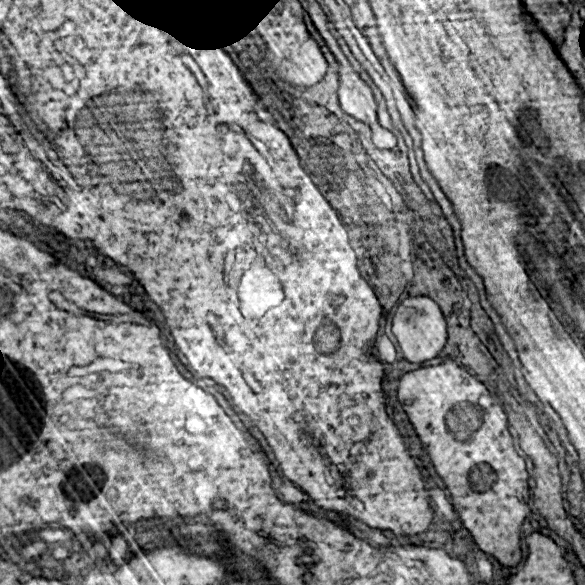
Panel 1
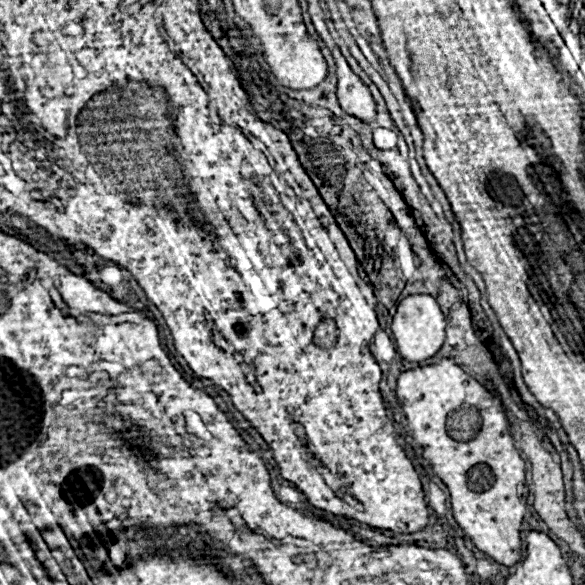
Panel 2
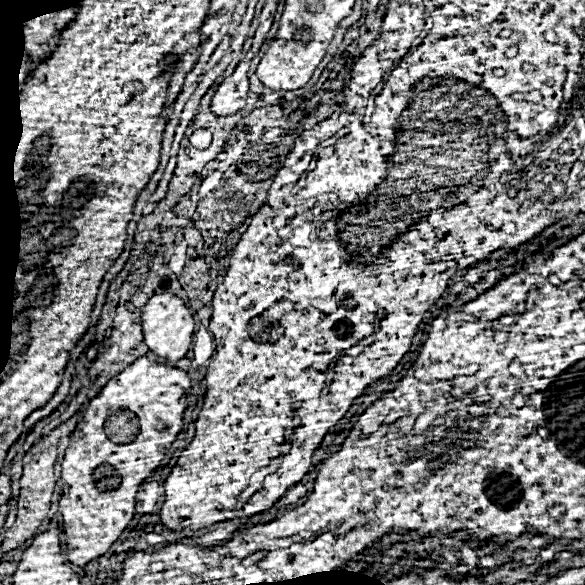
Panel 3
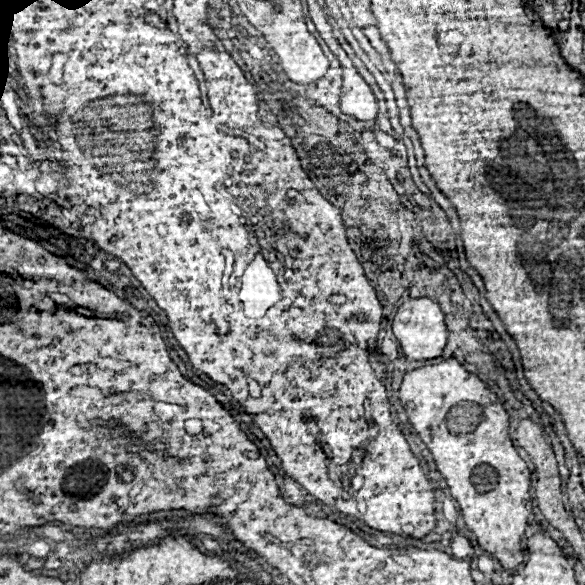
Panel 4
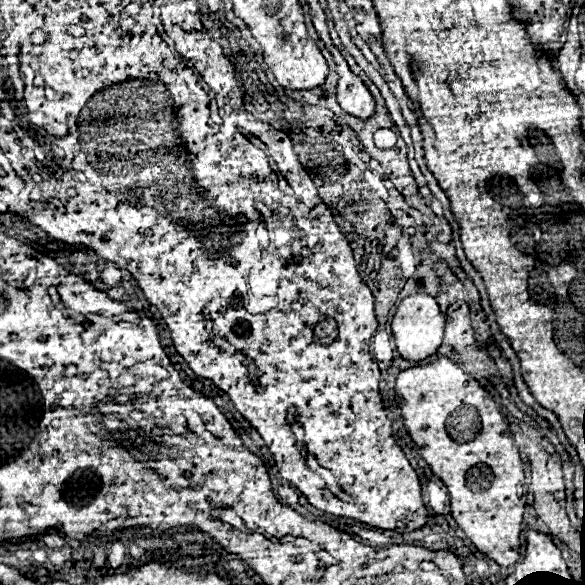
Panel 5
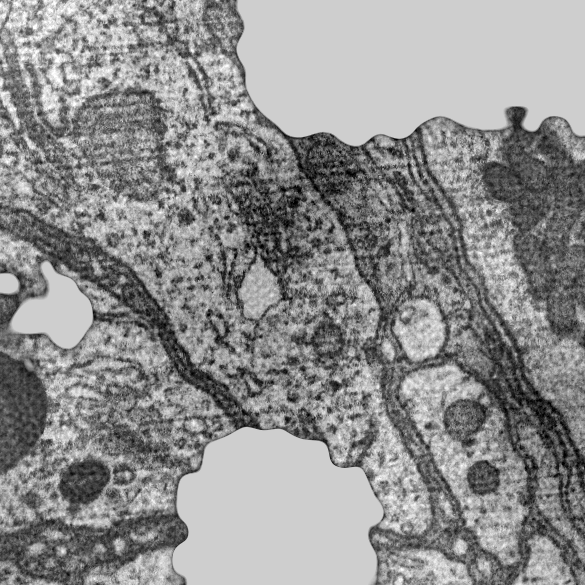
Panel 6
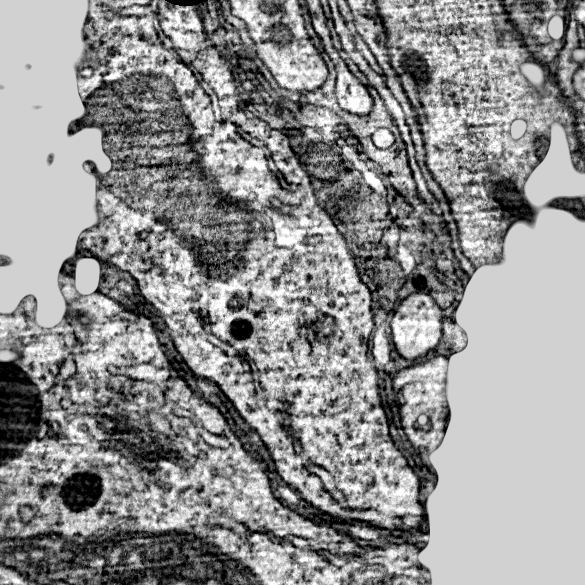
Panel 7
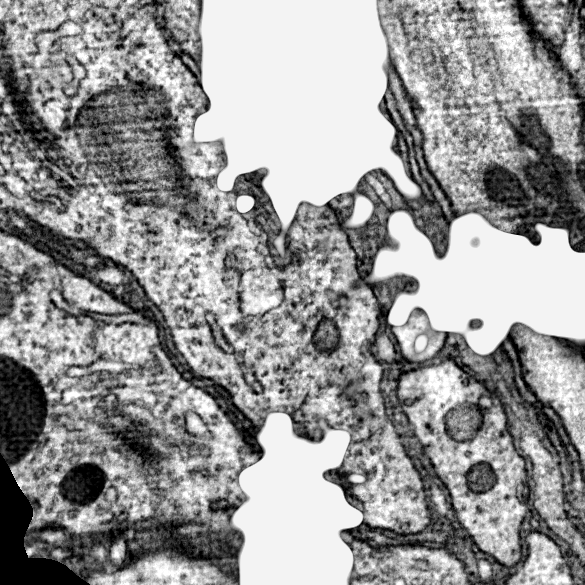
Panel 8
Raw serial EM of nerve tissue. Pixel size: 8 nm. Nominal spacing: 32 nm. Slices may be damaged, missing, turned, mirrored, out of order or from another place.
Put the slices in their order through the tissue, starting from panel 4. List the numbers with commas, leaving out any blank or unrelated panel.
4, 6, 1, 8, 2, 5, 3, 7

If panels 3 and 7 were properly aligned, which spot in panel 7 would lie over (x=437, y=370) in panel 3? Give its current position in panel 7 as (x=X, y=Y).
(x=147, y=370)

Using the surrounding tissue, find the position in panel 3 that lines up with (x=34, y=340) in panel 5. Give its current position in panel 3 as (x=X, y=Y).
(x=550, y=340)

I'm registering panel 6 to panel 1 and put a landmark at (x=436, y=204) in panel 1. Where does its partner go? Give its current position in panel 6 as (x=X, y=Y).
(x=436, y=204)

